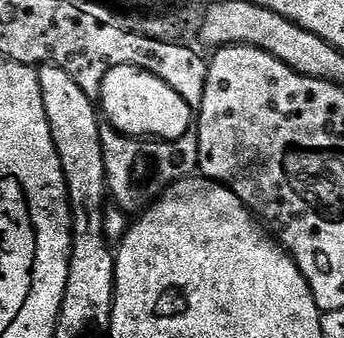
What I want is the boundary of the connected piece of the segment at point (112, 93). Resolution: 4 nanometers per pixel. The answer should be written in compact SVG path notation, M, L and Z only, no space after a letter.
M118 66L107 72L98 102L109 127L132 140L178 141L194 120L194 110L176 90L154 74L134 66Z

